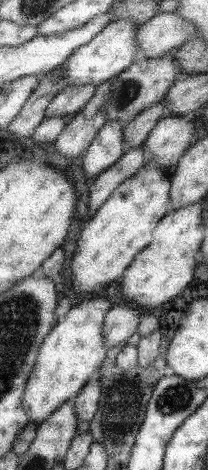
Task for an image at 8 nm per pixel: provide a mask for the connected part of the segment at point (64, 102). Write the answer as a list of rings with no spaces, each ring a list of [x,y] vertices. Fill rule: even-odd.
[[[95,85],[63,88],[50,100],[45,119],[50,119],[50,117],[70,118],[83,109],[96,91],[98,91],[98,86]]]

